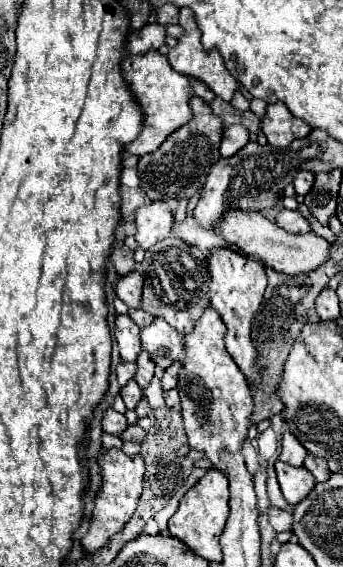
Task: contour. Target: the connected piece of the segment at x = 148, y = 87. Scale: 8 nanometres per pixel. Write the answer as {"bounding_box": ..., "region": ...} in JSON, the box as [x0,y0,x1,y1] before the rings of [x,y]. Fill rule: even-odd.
{"bounding_box":[121,51,191,155],"region":[[[149,51],[145,55],[127,55],[121,61],[121,73],[123,79],[127,83],[127,87],[133,91],[137,105],[143,109],[143,131],[139,133],[139,137],[131,143],[127,143],[127,147],[123,147],[125,153],[131,155],[147,155],[151,151],[155,151],[163,139],[167,139],[167,135],[175,129],[179,129],[183,123],[187,123],[191,119],[191,109],[189,109],[189,79],[179,75],[169,63],[167,57],[157,53],[157,51]]]}

